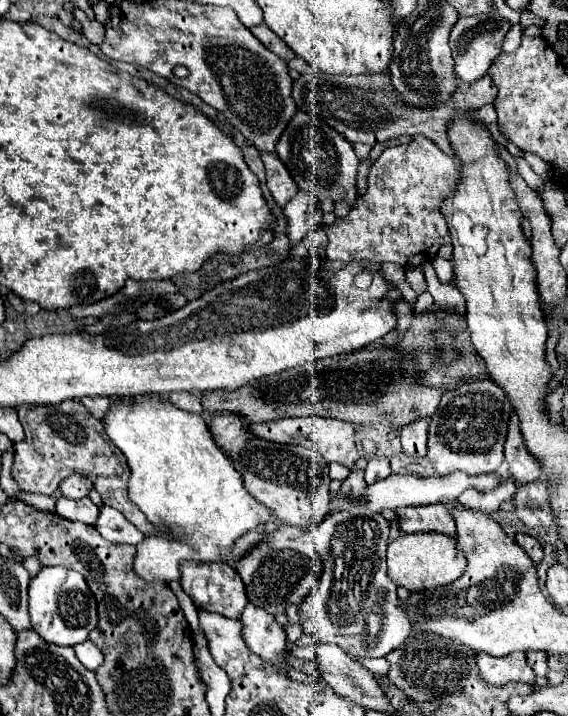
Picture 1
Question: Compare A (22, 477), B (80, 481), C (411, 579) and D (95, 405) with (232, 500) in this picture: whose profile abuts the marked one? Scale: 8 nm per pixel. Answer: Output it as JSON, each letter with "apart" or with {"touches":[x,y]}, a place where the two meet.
{"A":{"touches":[128,478]},"B":"apart","C":"apart","D":{"touches":[107,409]}}

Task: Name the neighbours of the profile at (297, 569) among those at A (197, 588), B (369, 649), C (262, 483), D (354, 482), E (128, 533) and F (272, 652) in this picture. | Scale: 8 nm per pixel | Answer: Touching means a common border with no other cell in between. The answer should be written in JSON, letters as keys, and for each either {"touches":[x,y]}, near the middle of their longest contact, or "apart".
{"A":{"touches":[242,581]},"B":{"touches":[319,577]},"C":{"touches":[291,525]},"D":"apart","E":"apart","F":{"touches":[261,607]}}

